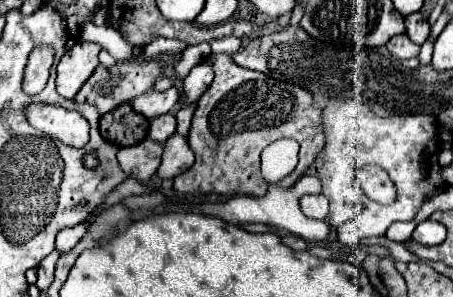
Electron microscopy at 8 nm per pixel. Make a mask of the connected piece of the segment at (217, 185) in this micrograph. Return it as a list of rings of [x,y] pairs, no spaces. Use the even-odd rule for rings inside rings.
[[[211,53],[209,59],[215,71],[215,79],[205,91],[203,99],[197,103],[187,137],[189,147],[195,153],[195,163],[189,171],[175,177],[173,189],[182,194],[217,193],[225,197],[263,197],[269,183],[261,177],[259,155],[273,141],[291,137],[301,145],[299,163],[291,175],[277,183],[277,187],[289,189],[325,147],[321,111],[313,107],[311,93],[299,85],[277,81],[267,73],[239,67],[231,55],[225,53]]]

